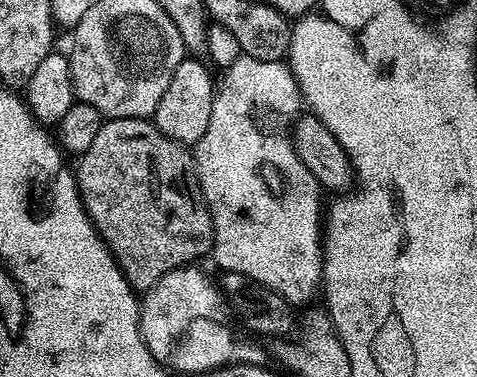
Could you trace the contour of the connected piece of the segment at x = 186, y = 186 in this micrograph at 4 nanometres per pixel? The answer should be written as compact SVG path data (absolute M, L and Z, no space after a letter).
M145 117L103 120L96 139L92 139L88 151L81 153L77 161L78 190L86 214L135 291L151 289L168 271L197 262L197 257L205 253L207 256L213 250L214 224L198 186L193 152L179 141L168 139L168 135L155 127L153 120Z

